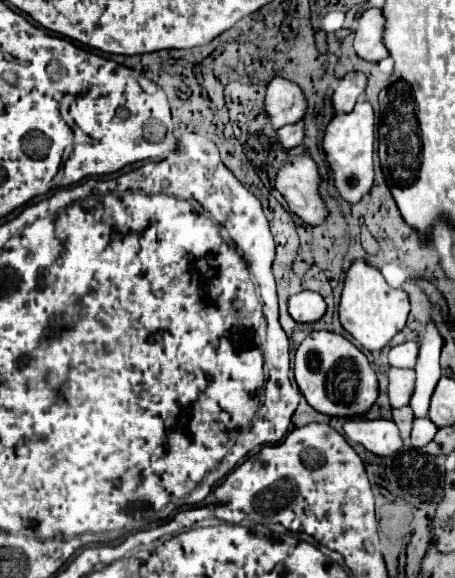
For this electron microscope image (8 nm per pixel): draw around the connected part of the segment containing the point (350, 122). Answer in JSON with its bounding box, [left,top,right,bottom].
[324,100,374,202]

